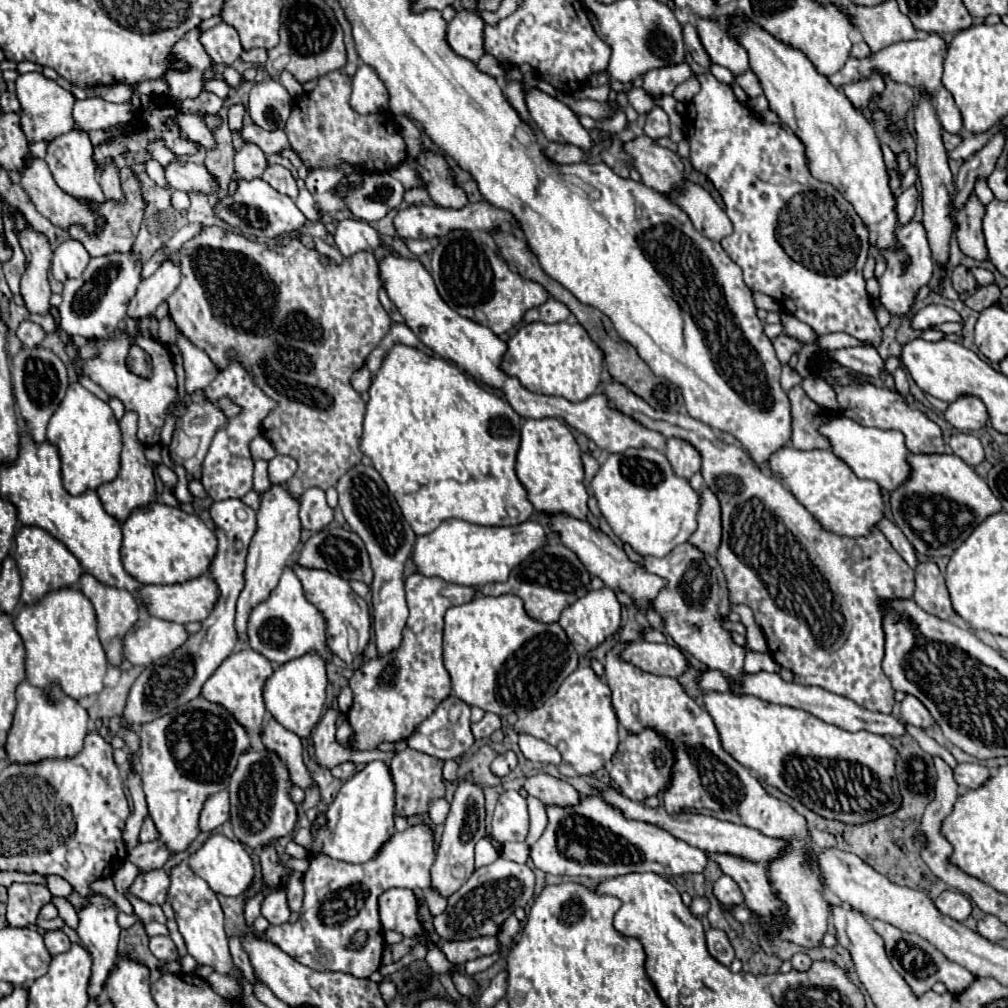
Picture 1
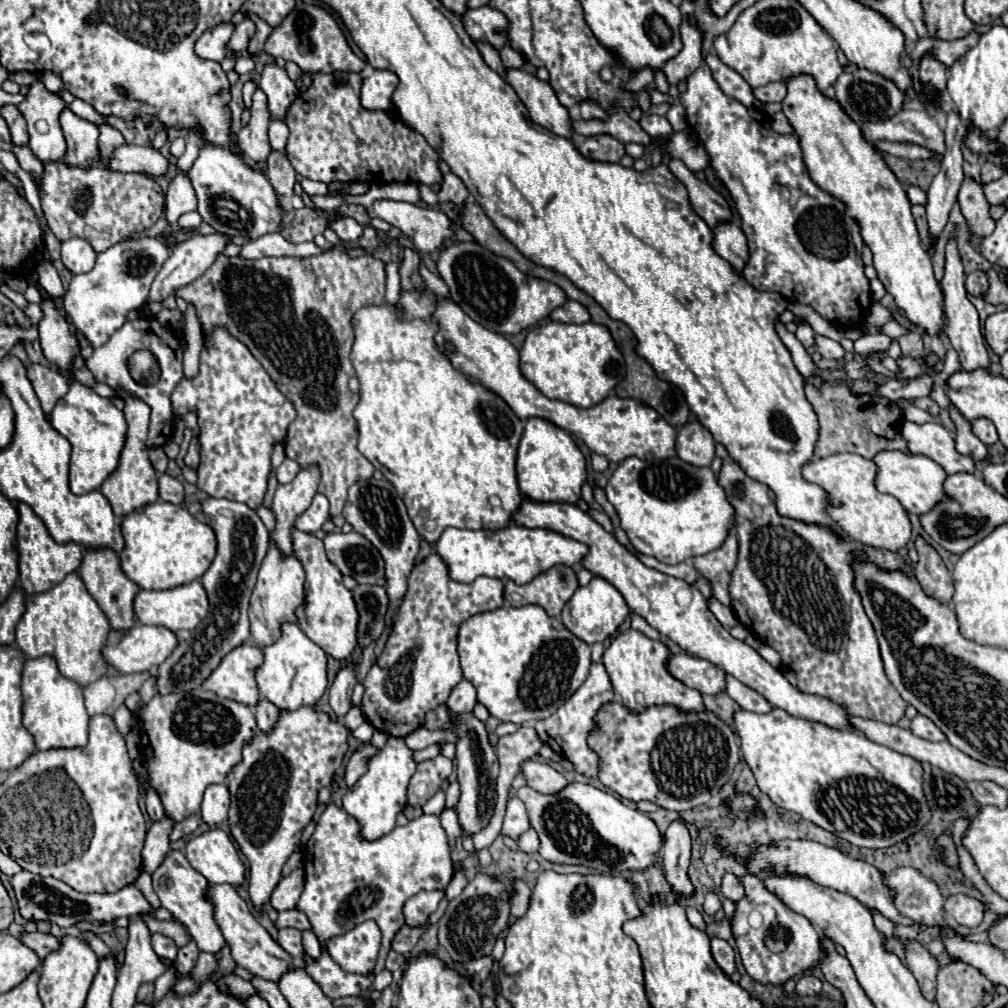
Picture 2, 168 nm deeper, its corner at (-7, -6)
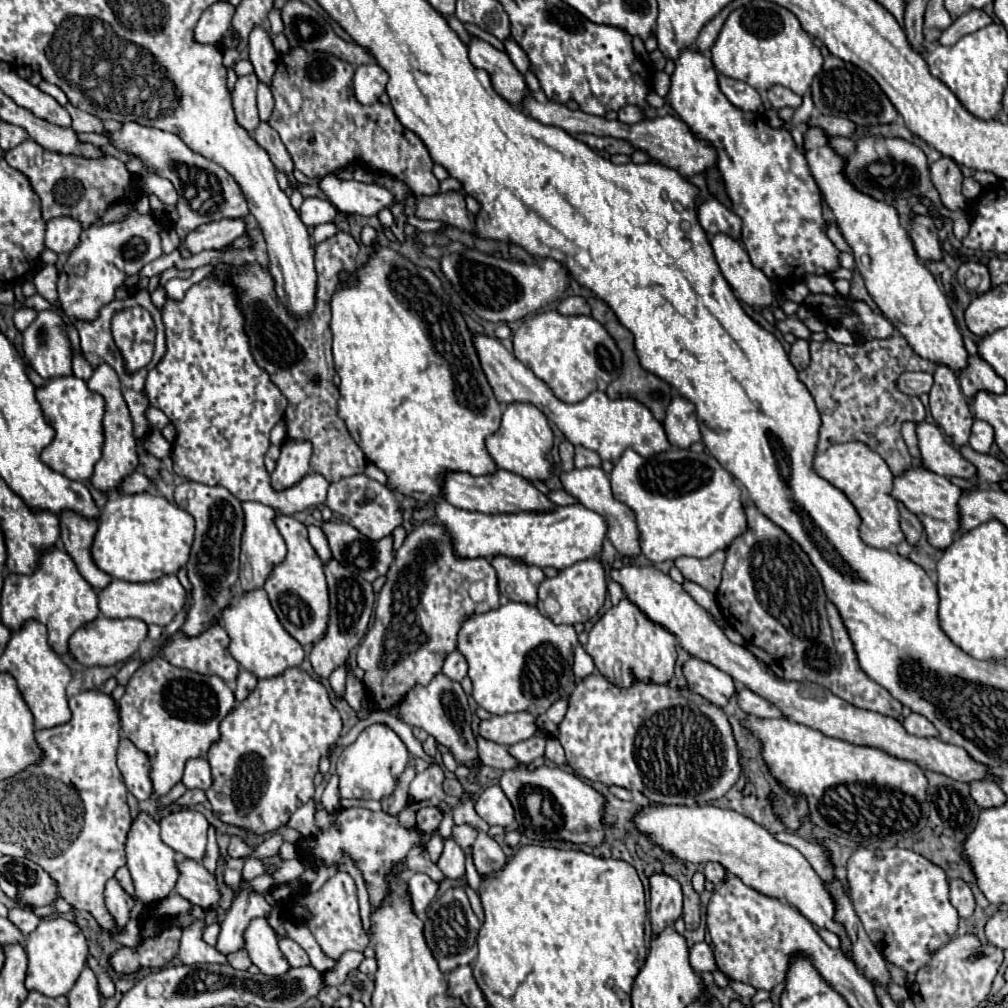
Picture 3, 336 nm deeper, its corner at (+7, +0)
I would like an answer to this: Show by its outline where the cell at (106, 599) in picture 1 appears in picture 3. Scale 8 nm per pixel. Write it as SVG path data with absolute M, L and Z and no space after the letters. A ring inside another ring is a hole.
M62 511L60 513L60 529L62 529L62 543L66 553L76 561L82 577L96 589L104 589L112 577L100 571L92 557L90 547L98 529L96 519L86 519L74 511Z

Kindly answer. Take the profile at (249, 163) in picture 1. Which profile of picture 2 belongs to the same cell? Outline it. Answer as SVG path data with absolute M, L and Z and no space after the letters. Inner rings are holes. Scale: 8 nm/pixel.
M256 89L250 123L244 129L240 129L240 133L234 137L234 147L244 159L260 163L266 161L266 157L272 153L266 135L268 123L270 123L270 113L266 107L266 95Z

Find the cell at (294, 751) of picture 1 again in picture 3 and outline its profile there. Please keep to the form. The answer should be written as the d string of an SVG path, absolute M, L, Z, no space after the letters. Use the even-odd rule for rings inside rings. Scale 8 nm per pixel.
M242 669L242 671L238 673L238 677L236 677L236 691L234 691L236 701L244 701L254 687L256 687L256 677L254 677L252 673L246 673L246 671Z

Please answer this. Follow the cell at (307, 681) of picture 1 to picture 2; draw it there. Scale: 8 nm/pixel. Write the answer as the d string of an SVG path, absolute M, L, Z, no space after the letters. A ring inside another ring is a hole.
M286 623L282 627L282 637L274 645L264 647L262 651L264 651L264 665L256 671L260 695L282 711L316 707L328 687L328 667L324 649L312 643L312 639L308 639L298 625Z

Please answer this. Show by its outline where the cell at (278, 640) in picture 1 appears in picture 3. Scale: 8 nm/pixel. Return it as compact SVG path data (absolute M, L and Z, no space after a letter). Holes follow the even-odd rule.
M244 501L242 509L244 509L244 533L242 533L238 587L242 587L242 591L252 591L256 587L262 587L272 567L286 557L286 543L278 533L278 527L274 525L274 519L280 515L278 509L272 509L258 501Z

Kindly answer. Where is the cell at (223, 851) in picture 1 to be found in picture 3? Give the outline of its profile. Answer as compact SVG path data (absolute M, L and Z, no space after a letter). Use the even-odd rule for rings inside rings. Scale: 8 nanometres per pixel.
M176 809L160 819L160 837L176 853L200 861L206 851L208 821L194 809Z

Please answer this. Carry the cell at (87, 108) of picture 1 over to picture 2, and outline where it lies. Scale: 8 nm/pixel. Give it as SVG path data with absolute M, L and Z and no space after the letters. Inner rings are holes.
M74 99L74 101L72 101L72 111L74 111L78 117L82 117L82 119L86 119L86 121L90 121L90 123L96 123L98 127L106 123L106 119L104 119L100 113L96 113L90 103L84 103L82 99Z

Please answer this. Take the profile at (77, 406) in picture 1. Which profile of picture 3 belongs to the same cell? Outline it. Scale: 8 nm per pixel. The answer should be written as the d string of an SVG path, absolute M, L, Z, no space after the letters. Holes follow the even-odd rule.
M70 375L70 377L52 377L44 387L36 389L36 399L42 407L46 421L54 427L56 435L48 447L40 453L40 459L62 473L72 481L86 481L94 473L94 465L100 459L102 451L102 413L104 399L86 387L86 381Z

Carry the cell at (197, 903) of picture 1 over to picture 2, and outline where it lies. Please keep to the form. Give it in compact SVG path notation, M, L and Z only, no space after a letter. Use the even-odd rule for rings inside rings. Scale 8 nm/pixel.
M170 851L168 857L164 859L164 863L152 873L152 885L154 885L156 895L162 901L162 907L168 909L172 913L172 917L188 929L192 941L198 945L200 951L216 955L220 949L226 947L222 931L214 919L212 901L208 899L208 881L198 871L192 869L192 865L184 857L184 853Z

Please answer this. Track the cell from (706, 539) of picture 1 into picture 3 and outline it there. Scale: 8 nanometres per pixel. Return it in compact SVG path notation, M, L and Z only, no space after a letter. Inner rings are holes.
M716 551L714 555L706 559L696 559L696 557L678 557L676 567L682 571L682 575L688 581L694 581L702 585L706 591L716 591L722 579L722 567L724 567L726 551Z

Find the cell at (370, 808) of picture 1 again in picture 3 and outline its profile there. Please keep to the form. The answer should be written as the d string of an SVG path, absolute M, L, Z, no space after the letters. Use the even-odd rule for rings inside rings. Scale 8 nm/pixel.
M374 723L366 727L358 739L344 747L338 763L336 773L340 777L340 797L346 799L382 799L384 795L390 795L394 791L394 779L406 769L408 763L408 749L400 741L400 737L384 723Z

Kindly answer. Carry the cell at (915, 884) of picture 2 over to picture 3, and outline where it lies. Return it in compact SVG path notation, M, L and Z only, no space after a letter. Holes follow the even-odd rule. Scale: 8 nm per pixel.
M892 847L892 849L854 849L854 853L846 861L846 879L848 879L848 895L858 913L864 931L868 933L874 947L896 967L906 973L916 973L926 967L932 955L946 945L952 935L958 931L958 911L950 903L948 879L942 867L934 865L920 853L912 849Z

